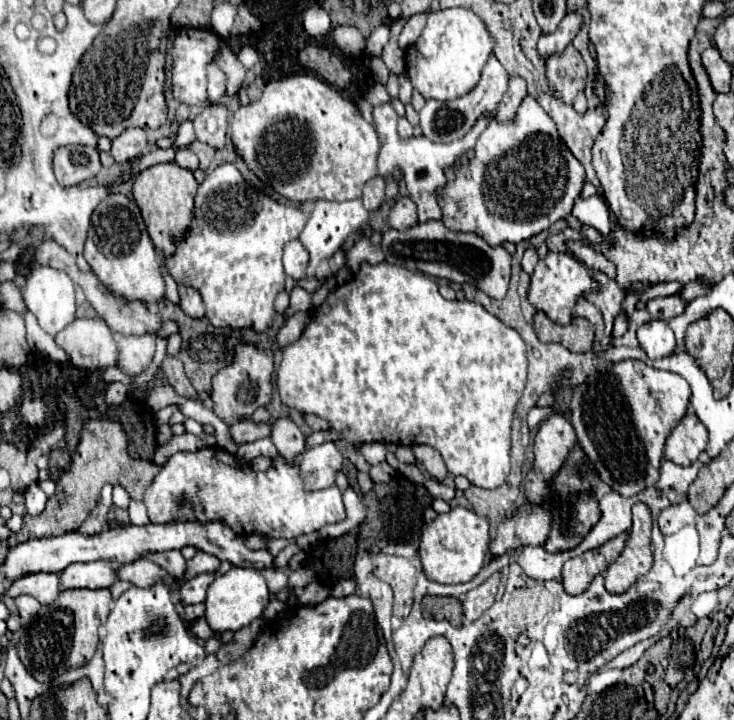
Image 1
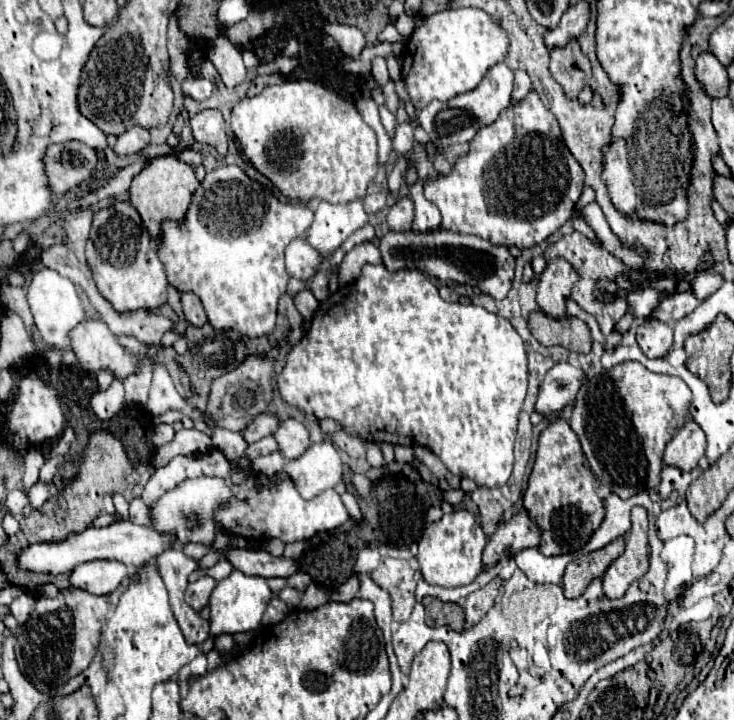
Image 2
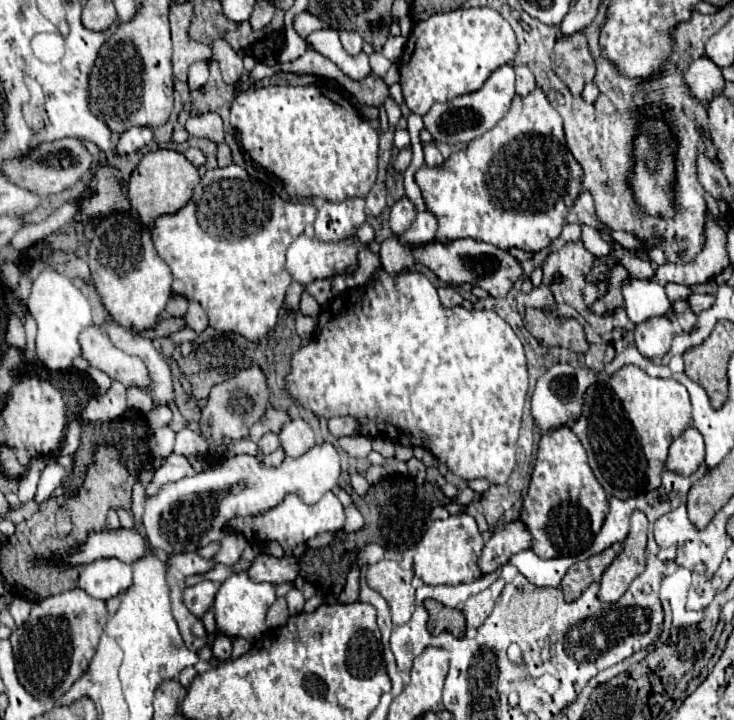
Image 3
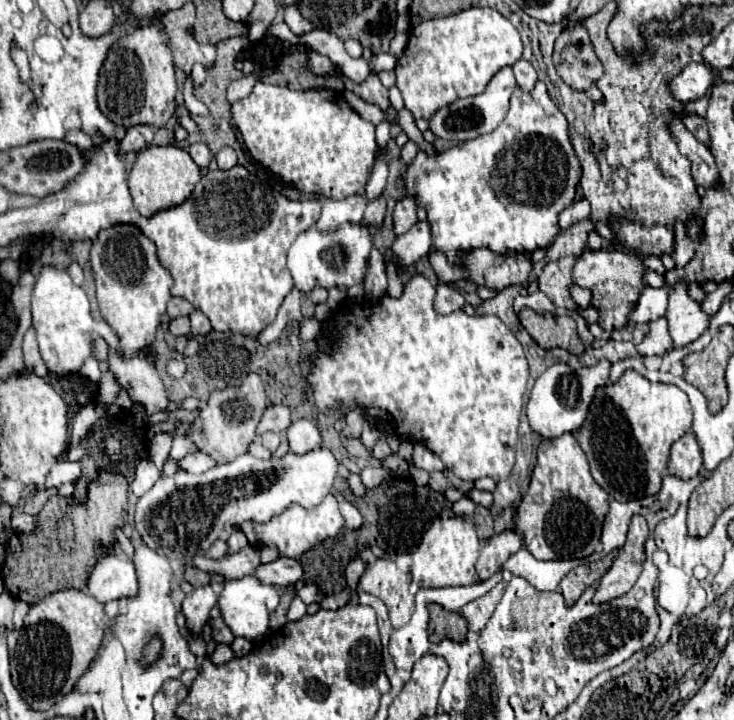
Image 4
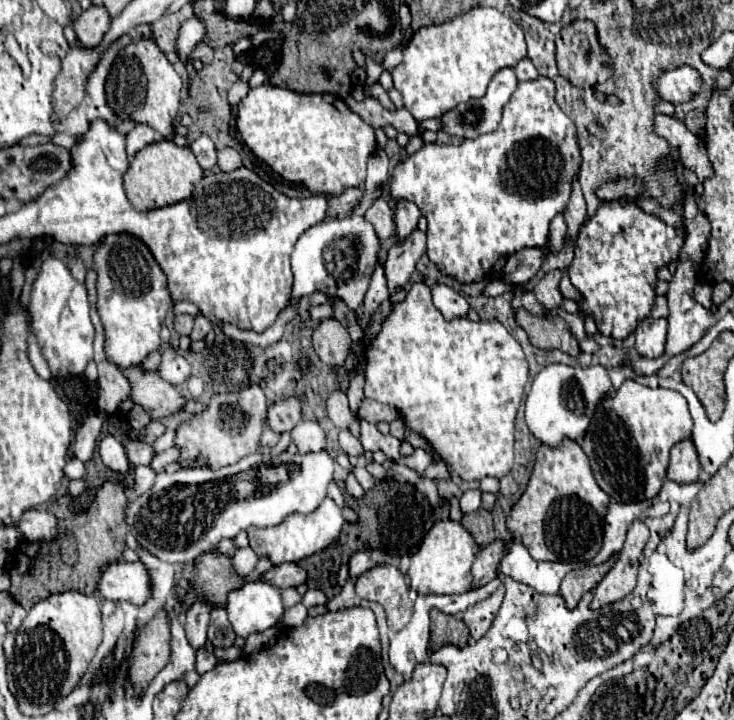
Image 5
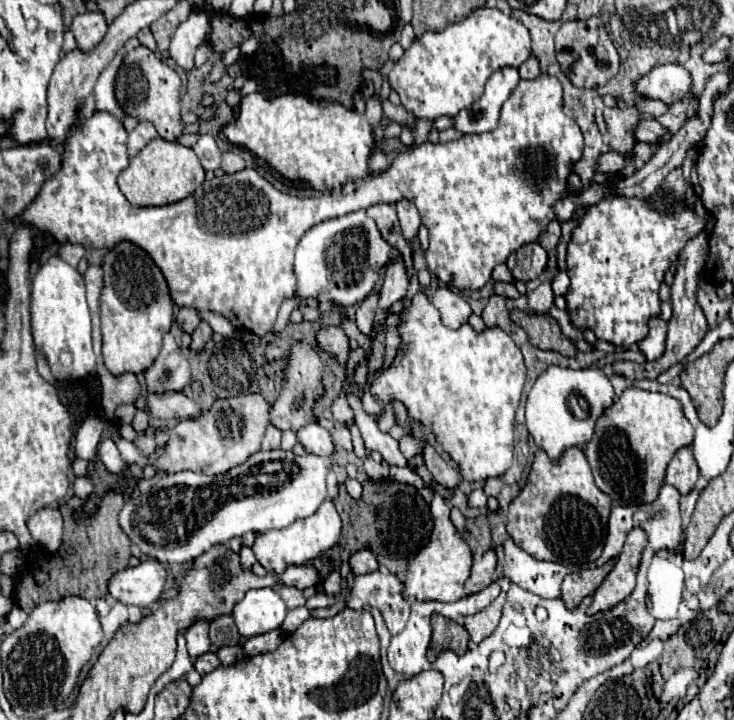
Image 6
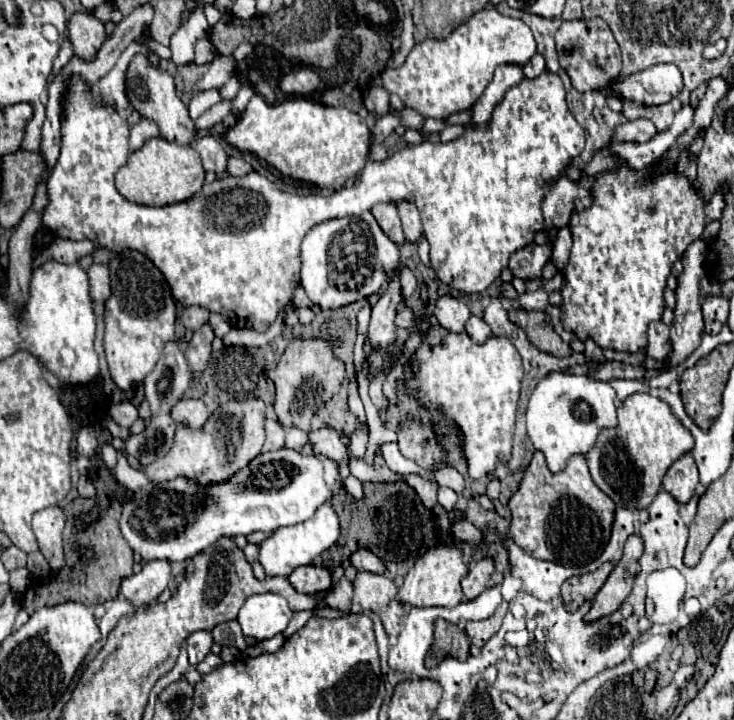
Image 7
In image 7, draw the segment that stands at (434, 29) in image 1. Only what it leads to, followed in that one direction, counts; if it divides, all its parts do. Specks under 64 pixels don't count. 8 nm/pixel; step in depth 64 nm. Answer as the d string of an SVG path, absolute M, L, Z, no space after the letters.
M482 8L452 30L450 36L418 42L400 68L386 68L382 72L382 84L390 94L398 94L406 108L416 110L420 116L446 118L470 108L482 96L496 66L524 66L534 54L536 42L532 30L522 20L502 16L496 8Z

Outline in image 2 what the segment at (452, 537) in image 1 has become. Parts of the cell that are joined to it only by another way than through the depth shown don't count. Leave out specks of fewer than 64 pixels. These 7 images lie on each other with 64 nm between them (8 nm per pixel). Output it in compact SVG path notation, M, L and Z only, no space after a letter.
M458 510L452 514L444 514L438 522L430 524L420 542L418 542L418 564L424 580L428 584L438 584L438 586L464 586L470 584L482 570L482 552L486 546L488 538L468 510Z

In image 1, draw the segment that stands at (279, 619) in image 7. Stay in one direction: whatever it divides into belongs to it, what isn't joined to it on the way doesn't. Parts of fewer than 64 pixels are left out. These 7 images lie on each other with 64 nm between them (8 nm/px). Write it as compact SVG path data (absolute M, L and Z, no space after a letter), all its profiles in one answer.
M232 566L226 574L218 574L214 582L206 590L206 622L214 632L226 632L226 630L240 630L242 626L248 626L252 620L260 618L266 604L270 600L270 592L266 586L264 576L254 568L240 568Z

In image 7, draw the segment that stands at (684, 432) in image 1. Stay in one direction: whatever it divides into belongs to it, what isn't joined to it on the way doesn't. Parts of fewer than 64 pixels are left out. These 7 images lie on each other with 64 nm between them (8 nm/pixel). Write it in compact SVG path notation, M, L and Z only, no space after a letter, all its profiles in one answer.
M682 454L664 476L664 490L678 502L688 502L698 484L698 468L690 454Z

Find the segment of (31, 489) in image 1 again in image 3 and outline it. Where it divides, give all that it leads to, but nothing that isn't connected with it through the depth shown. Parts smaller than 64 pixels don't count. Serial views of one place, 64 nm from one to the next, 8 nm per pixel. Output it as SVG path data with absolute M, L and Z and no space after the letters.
M48 464L46 470L42 472L40 482L38 482L38 490L36 490L34 500L36 500L36 502L48 500L48 498L52 496L50 492L52 492L56 486L60 486L62 480L64 480L70 472L72 472L72 468L64 468L64 466L58 466L58 464Z

